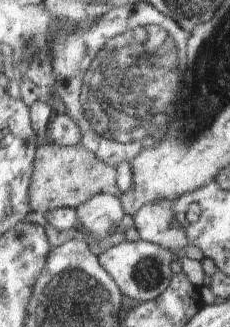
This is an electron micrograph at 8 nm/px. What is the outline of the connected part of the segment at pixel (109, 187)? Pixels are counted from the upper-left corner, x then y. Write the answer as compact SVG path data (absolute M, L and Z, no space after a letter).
M48 103L34 105L34 127L48 127L46 140L40 142L37 151L36 171L33 175L30 207L32 211L41 211L45 216L49 211L69 207L78 209L95 195L109 193L122 197L124 192L119 186L119 171L116 166L105 162L84 144L64 147L53 140L48 141L50 113L54 106Z

